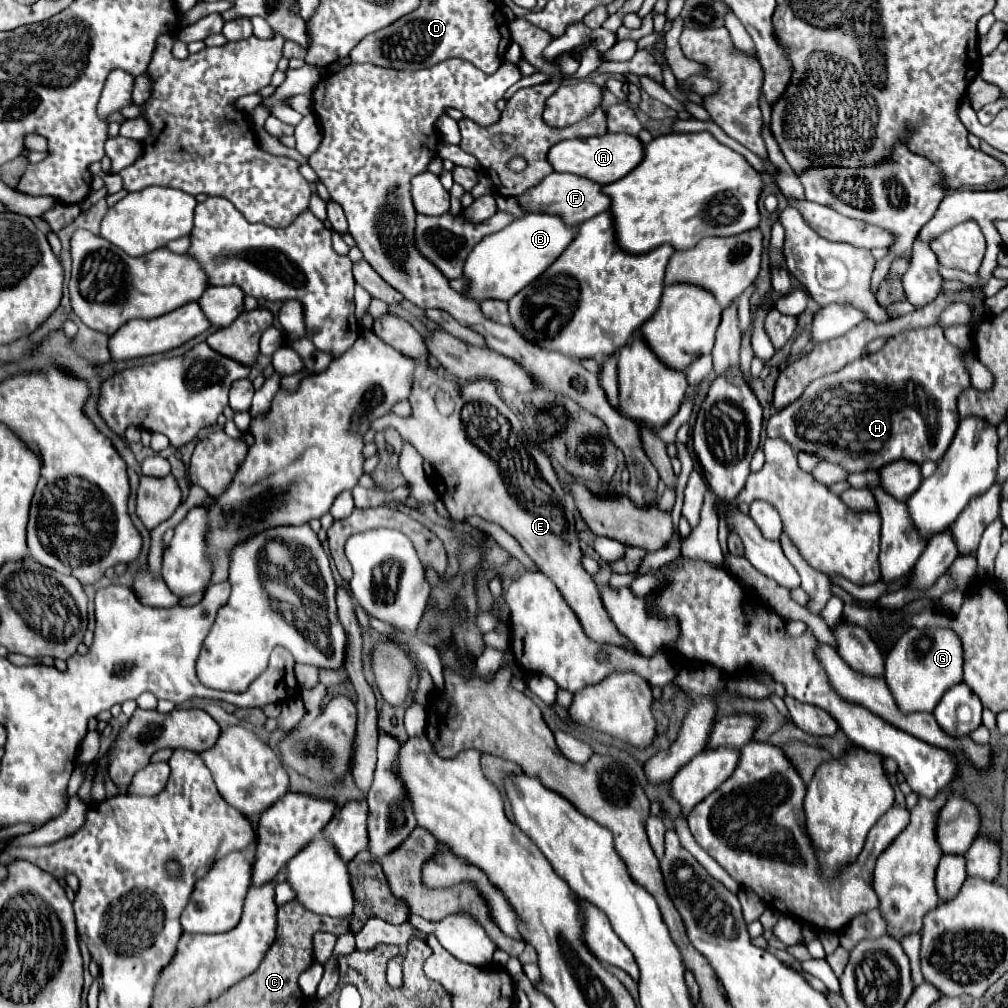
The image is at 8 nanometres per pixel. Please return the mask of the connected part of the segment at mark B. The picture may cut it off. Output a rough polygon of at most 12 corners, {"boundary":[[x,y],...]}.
{"boundary":[[527,214],[467,256],[465,296],[507,302],[563,254],[575,228]]}

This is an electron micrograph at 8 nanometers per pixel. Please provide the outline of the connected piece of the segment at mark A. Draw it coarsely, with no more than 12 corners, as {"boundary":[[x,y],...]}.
{"boundary":[[631,134],[563,140],[549,150],[555,172],[599,184],[643,160]]}

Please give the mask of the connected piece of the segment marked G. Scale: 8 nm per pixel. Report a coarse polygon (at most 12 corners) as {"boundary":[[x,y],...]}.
{"boundary":[[947,628],[907,630],[885,658],[901,712],[933,712],[963,680]]}

